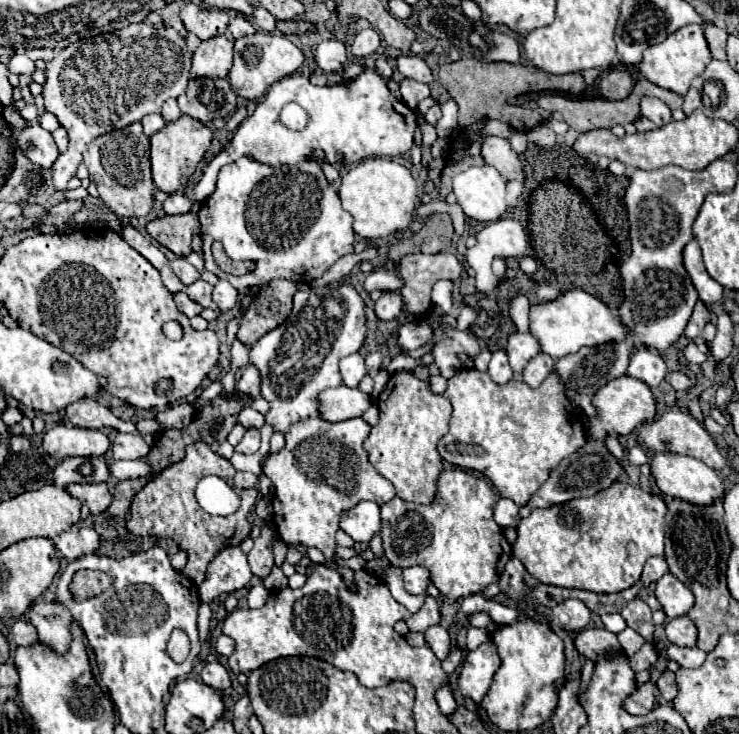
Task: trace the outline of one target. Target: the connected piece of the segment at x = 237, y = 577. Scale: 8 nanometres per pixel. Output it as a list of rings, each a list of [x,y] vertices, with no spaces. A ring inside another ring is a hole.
[[[229,547],[217,553],[207,567],[207,577],[199,585],[199,599],[211,603],[223,593],[235,593],[251,581],[253,573],[247,563],[247,555],[239,547]]]

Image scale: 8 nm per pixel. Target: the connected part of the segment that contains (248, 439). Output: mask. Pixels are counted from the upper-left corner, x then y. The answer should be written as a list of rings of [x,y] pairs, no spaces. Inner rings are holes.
[[[247,429],[245,437],[239,441],[239,445],[235,447],[235,451],[237,453],[243,453],[243,455],[251,455],[251,453],[257,453],[259,451],[259,445],[261,445],[259,429]]]

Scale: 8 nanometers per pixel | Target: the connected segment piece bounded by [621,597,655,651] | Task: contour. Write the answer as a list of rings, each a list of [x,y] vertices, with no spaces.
[[[635,597],[633,601],[629,601],[629,603],[623,607],[621,615],[623,615],[623,619],[627,621],[627,625],[629,625],[631,629],[639,631],[639,633],[647,639],[645,649],[651,651],[651,645],[649,645],[649,643],[651,643],[655,625],[653,625],[653,621],[651,621],[651,609],[649,609],[649,605],[647,605],[643,599]]]

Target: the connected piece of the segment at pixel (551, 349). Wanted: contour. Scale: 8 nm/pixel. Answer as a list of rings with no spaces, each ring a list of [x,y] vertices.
[[[571,289],[553,301],[531,305],[529,331],[539,339],[541,351],[553,359],[577,353],[585,345],[593,347],[609,341],[619,341],[627,333],[627,329],[617,321],[615,311],[611,311],[601,299],[589,295],[583,289]]]

